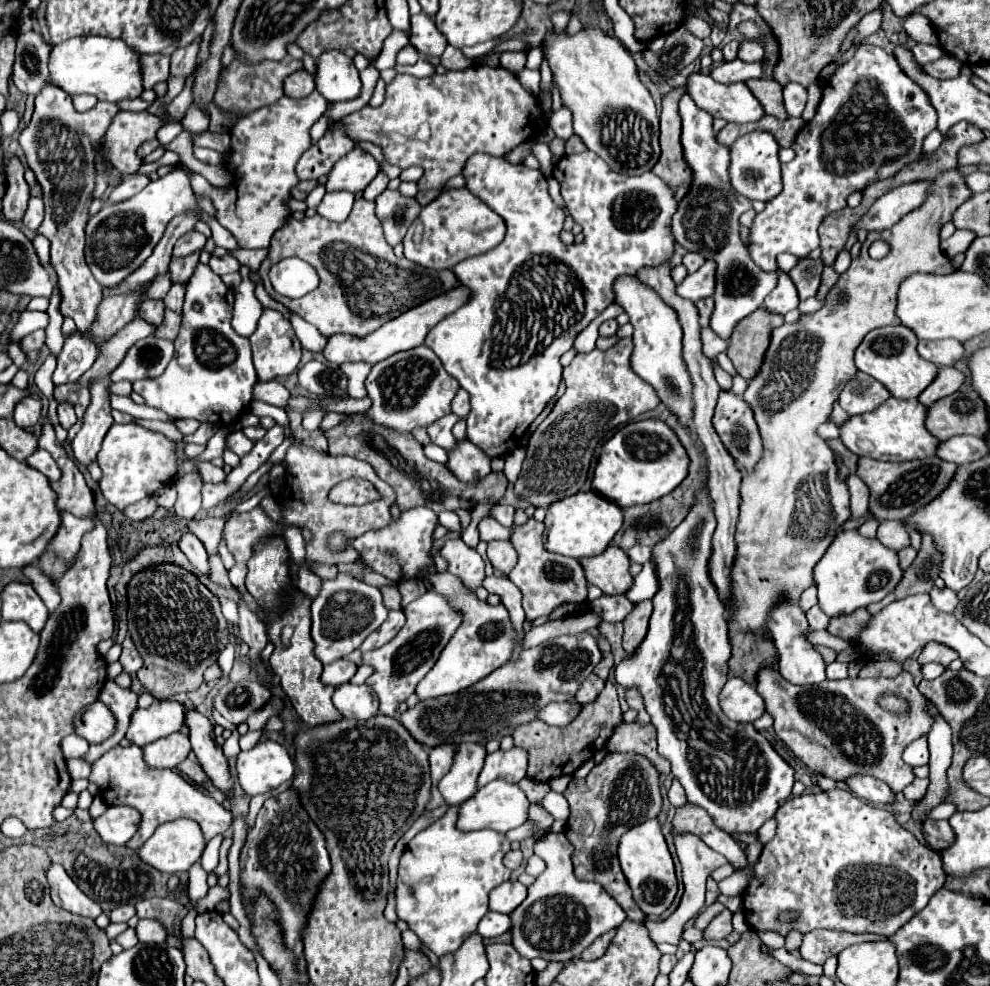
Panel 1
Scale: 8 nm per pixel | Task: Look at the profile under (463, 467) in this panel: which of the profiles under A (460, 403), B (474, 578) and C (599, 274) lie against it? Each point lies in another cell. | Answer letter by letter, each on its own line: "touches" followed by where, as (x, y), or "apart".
A: apart
B: apart
C: touches (478, 448)

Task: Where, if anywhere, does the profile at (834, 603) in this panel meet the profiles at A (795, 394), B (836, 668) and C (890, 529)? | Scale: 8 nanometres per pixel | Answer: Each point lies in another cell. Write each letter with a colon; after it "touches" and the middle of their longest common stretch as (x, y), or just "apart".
A: touches (823, 555)
B: apart
C: touches (886, 545)

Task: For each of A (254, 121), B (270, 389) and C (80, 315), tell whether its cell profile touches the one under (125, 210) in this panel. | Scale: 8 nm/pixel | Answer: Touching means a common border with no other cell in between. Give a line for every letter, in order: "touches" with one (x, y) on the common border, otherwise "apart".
A: touches (228, 231)
B: apart
C: touches (85, 258)

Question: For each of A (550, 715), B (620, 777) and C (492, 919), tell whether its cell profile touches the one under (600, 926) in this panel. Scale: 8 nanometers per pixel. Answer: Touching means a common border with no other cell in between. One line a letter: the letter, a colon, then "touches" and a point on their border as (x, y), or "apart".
A: apart
B: touches (604, 890)
C: touches (511, 920)

